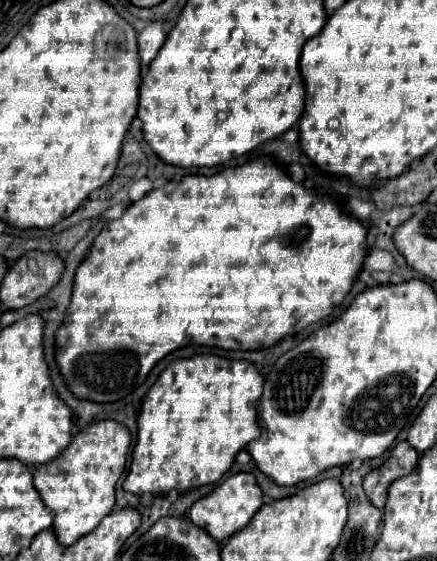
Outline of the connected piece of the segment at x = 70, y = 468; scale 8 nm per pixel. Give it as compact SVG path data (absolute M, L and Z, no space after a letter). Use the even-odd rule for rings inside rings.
M99 421L81 429L73 443L53 461L33 467L33 485L43 503L55 513L53 531L61 545L71 545L85 533L91 533L115 505L115 483L125 471L131 435L125 425Z

